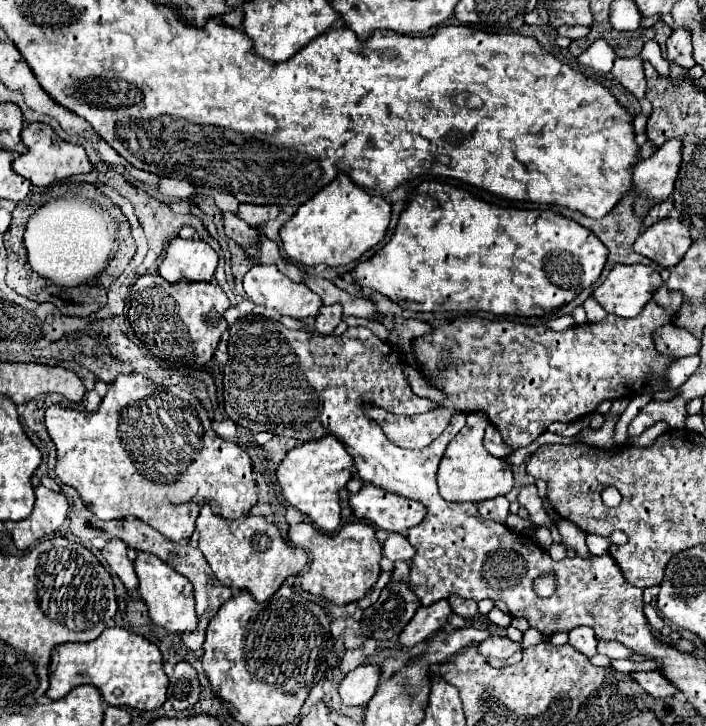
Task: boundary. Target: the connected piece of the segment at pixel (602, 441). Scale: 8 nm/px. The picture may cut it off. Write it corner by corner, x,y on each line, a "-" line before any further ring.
614,419
614,421
604,421
604,425
602,425
598,431
584,429
584,431
582,431
582,439
580,439
580,441
588,443
588,445
594,445
594,447
600,447
600,449
612,447
612,445
614,445
614,441
612,441
614,425
616,425
616,419

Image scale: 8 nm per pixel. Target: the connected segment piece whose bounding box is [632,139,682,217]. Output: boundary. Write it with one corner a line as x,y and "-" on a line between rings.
680,139
666,141
652,157
640,161
634,167
632,183
636,187
636,215
644,217
654,203
660,203
670,197
674,189
674,179
680,165

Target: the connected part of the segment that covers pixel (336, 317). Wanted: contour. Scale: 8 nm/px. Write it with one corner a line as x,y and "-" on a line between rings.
330,305
330,307
322,307
318,317
316,317
316,323
314,323
314,329
322,335
330,335
336,325
342,321
342,307
340,305

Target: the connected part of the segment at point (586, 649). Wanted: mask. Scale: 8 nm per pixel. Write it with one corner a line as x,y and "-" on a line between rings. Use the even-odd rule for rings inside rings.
580,625
580,627
574,627
570,633
570,645
576,647
578,651
586,653
586,657
594,657
596,655
596,645
598,645
598,639
594,637
594,629
592,627
586,627
586,625

